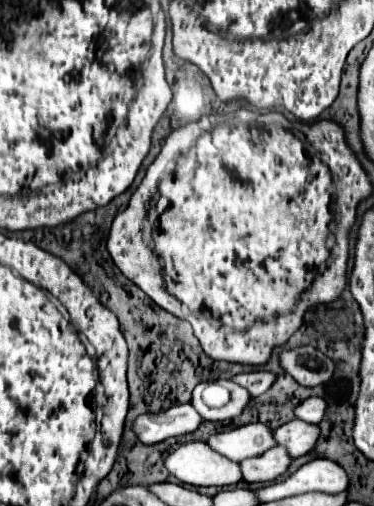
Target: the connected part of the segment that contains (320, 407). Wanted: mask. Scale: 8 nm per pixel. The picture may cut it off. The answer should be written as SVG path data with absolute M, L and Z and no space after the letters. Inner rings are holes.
M309 397L301 405L297 405L297 409L293 409L293 411L295 411L295 417L301 421L319 423L325 415L325 407L327 407L327 403L321 397Z

